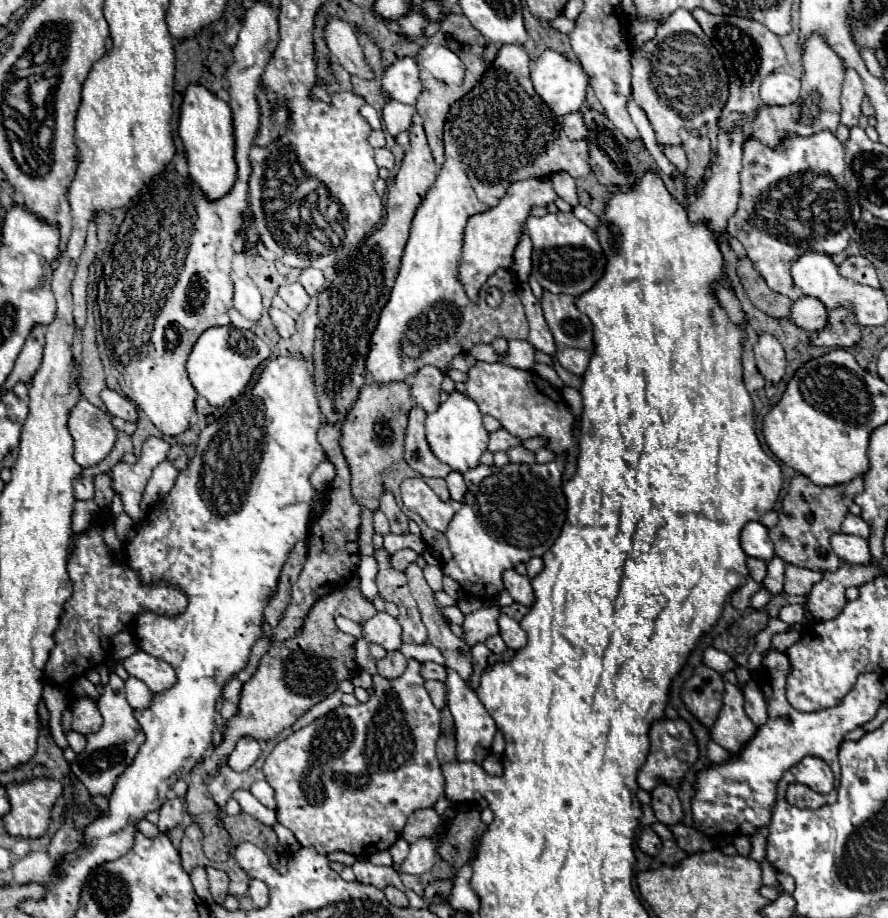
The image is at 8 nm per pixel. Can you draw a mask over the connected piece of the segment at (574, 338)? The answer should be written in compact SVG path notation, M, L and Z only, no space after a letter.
M544 292L542 298L542 308L544 308L544 316L546 322L552 330L552 336L556 340L556 360L572 374L576 374L578 378L584 376L590 358L594 356L594 334L592 334L592 322L586 314L582 314L576 308L576 296L570 294L552 294L552 292Z

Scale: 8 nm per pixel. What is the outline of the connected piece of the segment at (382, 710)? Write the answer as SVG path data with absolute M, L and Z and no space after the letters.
M410 658L406 672L396 680L388 680L388 678L382 678L380 674L374 674L374 692L372 692L368 702L358 704L358 706L344 706L344 704L338 706L330 714L314 720L312 724L304 726L302 730L290 734L286 740L278 742L276 748L270 752L270 756L266 758L266 764L264 764L264 774L266 774L268 784L276 790L278 822L282 826L290 828L302 846L314 846L316 850L320 850L320 854L330 854L330 852L342 850L342 852L348 852L354 856L362 856L362 854L368 856L368 854L374 854L380 850L388 850L400 838L400 832L402 832L402 828L412 812L416 812L420 808L432 808L438 800L446 798L444 776L442 776L440 764L436 760L436 740L440 736L440 712L432 704L432 700L424 688L426 680L420 674L420 670L422 670L422 662Z

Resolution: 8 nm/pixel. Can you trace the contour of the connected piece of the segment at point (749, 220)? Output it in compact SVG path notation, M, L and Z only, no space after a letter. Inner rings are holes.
M828 130L812 134L812 138L794 134L776 150L756 140L746 140L740 182L740 204L728 222L728 234L742 242L748 258L772 290L792 300L802 298L804 294L790 276L792 262L806 250L816 248L816 252L824 252L824 230L844 230L846 248L860 218L860 206L844 180L844 146ZM842 218L846 218L844 224L840 222Z

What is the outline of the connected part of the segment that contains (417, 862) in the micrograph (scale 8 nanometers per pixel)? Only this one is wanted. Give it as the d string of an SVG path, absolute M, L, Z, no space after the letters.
M420 838L416 844L410 846L410 854L402 862L400 872L420 876L424 872L430 872L430 868L434 866L434 860L436 860L436 846L434 846L434 842L428 840L428 838Z

